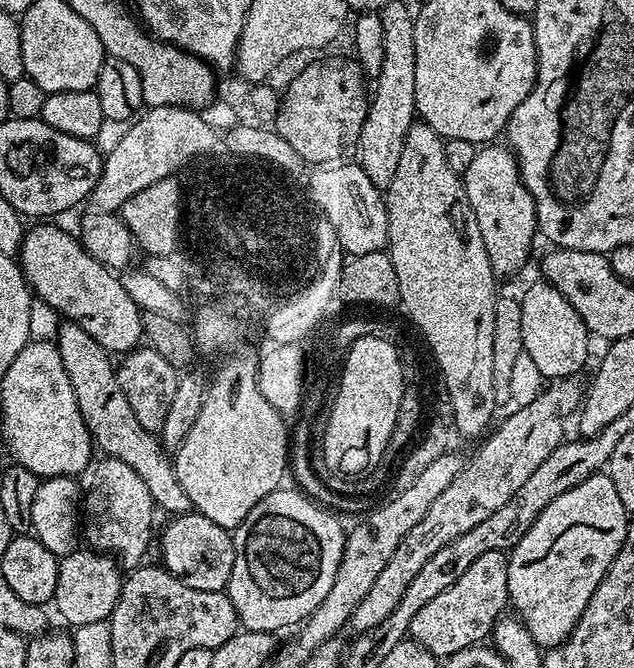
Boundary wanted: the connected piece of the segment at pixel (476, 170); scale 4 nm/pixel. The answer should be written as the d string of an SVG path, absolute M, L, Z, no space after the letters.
M484 146L477 151L474 162L462 173L462 179L474 218L478 218L478 230L482 230L482 243L486 245L492 272L504 278L522 271L532 252L532 239L538 236L536 207L522 182L515 155L507 147L492 147L496 146Z

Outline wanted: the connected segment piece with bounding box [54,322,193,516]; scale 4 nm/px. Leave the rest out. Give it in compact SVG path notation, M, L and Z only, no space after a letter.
M71 322L61 323L60 331L54 337L56 349L62 354L62 366L66 366L66 374L70 374L70 386L74 386L74 398L78 398L78 410L86 422L92 435L92 443L100 448L105 457L121 459L139 475L153 496L155 507L161 508L172 516L183 516L193 511L190 498L186 498L186 490L176 481L174 460L161 444L160 440L142 422L126 402L126 394L122 394L122 386L118 386L114 360L110 353L82 326Z

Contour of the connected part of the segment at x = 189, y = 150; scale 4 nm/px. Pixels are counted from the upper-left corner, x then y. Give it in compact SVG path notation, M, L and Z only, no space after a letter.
M148 108L129 125L117 147L105 155L101 180L89 193L91 207L97 212L117 213L126 199L166 176L175 175L194 158L212 151L219 140L218 131L203 122L195 109Z

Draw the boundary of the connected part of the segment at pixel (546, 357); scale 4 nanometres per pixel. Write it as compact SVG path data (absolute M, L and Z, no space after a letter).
M539 282L525 290L519 297L522 306L522 342L524 356L538 371L548 378L572 378L584 368L588 360L588 327L578 318L578 310L553 284Z

